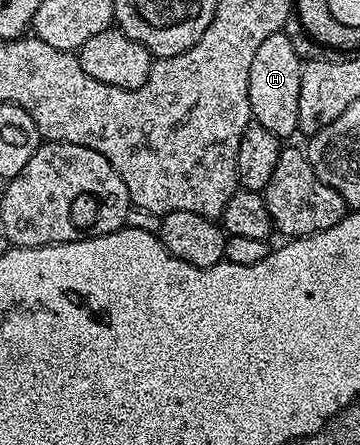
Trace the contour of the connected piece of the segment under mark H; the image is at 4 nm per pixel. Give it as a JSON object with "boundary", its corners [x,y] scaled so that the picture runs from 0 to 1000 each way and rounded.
{"boundary":[[[778,70],[747,79],[747,88],[714,106],[703,151],[692,151],[692,231],[706,279],[736,285],[778,312],[822,306],[831,288],[831,216],[844,151],[817,97],[792,76]]]}

